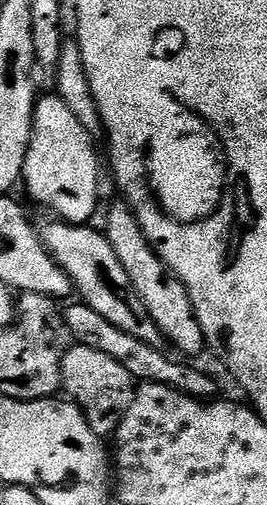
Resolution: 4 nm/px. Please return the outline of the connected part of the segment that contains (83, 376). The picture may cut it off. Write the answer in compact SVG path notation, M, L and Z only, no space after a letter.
M73 345L63 357L61 381L64 394L69 394L66 396L85 414L85 420L95 434L102 437L112 436L123 421L129 402L133 400L135 380L127 369L119 361L115 361L115 357L99 353L99 349Z

